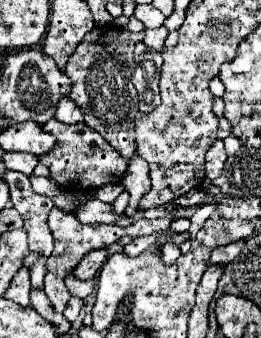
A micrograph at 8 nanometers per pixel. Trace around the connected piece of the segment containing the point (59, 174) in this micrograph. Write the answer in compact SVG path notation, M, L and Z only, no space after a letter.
M51 119L47 121L47 125L43 125L43 131L57 137L55 149L47 153L47 157L39 157L39 161L49 167L51 179L55 183L69 183L69 191L91 191L107 183L121 183L127 163L99 133L95 133L87 125L63 125L57 119Z

